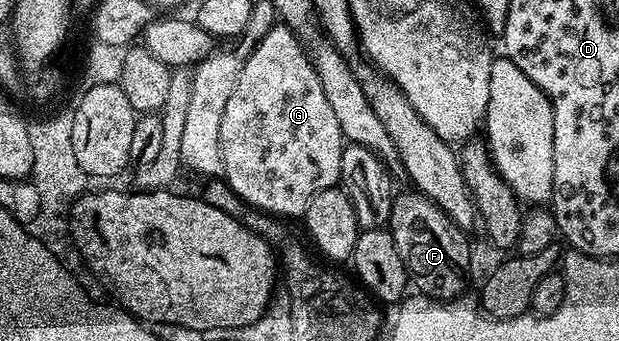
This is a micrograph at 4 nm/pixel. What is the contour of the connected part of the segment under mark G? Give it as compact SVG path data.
M277 23L256 44L256 49L244 57L242 74L234 82L234 90L226 102L226 114L222 114L220 131L223 179L234 194L241 197L251 209L271 216L303 217L308 203L327 188L340 183L340 163L346 147L346 139L334 115L329 99L323 93L315 66L305 45L284 23Z

